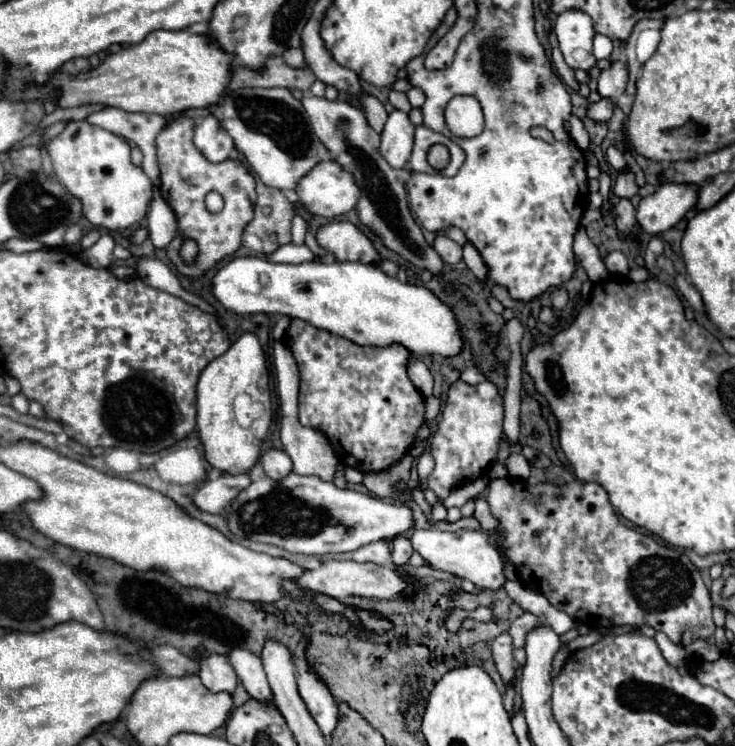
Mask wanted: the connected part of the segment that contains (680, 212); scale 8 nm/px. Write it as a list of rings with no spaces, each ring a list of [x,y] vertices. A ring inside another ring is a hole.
[[[667,181],[651,197],[641,199],[637,209],[637,223],[649,235],[659,235],[675,227],[685,213],[697,203],[699,187],[693,183]]]

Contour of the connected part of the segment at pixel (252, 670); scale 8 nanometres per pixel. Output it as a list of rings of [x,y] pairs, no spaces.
[[[231,649],[227,653],[227,661],[251,697],[255,697],[257,701],[265,701],[265,703],[273,701],[271,699],[273,693],[269,689],[261,659],[255,653],[249,653],[249,649]]]

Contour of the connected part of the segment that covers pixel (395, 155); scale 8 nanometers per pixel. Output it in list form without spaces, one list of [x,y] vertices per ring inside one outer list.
[[[393,111],[389,115],[389,119],[383,127],[383,133],[381,133],[379,151],[393,169],[407,167],[407,161],[409,161],[411,149],[413,149],[413,131],[415,131],[415,127],[409,121],[407,113]]]

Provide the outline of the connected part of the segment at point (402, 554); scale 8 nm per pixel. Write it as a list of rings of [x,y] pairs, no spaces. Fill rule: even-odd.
[[[395,537],[393,539],[393,563],[395,565],[407,565],[409,559],[413,555],[413,547],[411,547],[411,541],[409,539],[403,539],[403,537]]]

